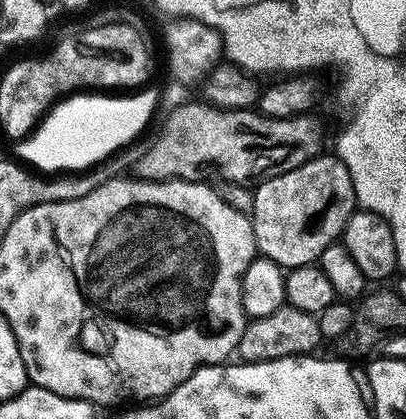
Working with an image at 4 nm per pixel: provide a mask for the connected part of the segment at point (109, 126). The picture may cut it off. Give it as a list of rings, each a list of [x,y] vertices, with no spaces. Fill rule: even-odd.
[[[146,90],[118,94],[75,93],[55,103],[42,122],[17,144],[17,158],[42,173],[81,173],[93,168],[121,152],[125,143],[132,142],[149,125],[158,95]]]

